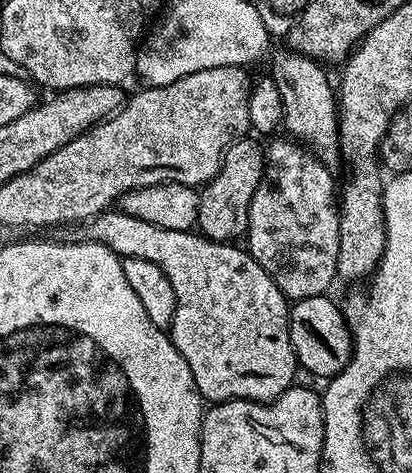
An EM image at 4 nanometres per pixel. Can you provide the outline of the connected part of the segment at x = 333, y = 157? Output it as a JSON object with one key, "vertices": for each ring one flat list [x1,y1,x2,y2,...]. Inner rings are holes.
{"vertices":[[284,51,273,57,271,76,275,87,279,87,279,96,283,98,283,129,290,138,307,146,310,153,326,167,333,167,336,161,342,160,341,150,337,143,337,98,334,86,329,86,329,77,324,73,322,66,312,57,305,57,296,51]]}

